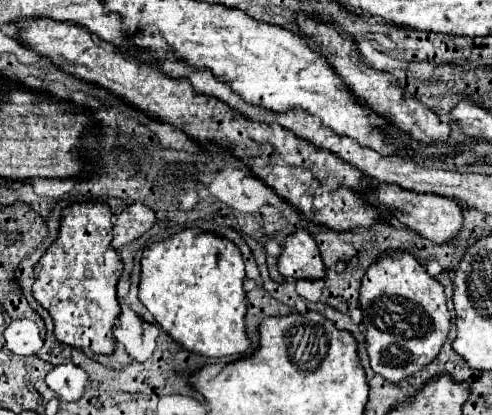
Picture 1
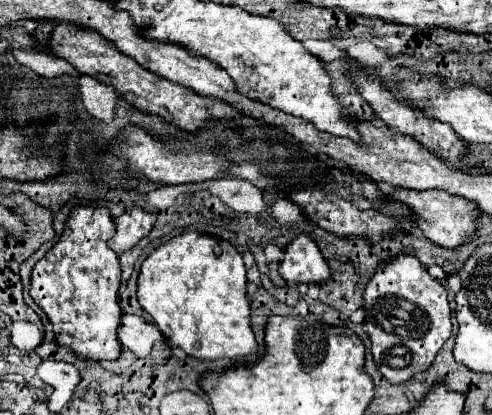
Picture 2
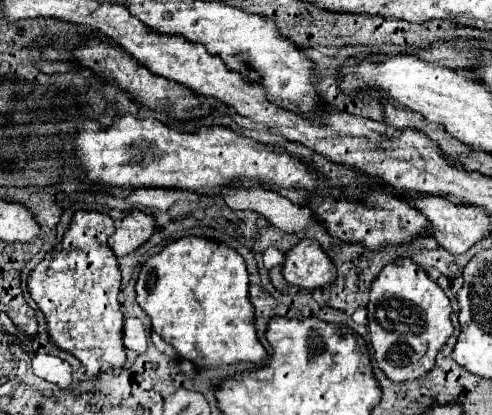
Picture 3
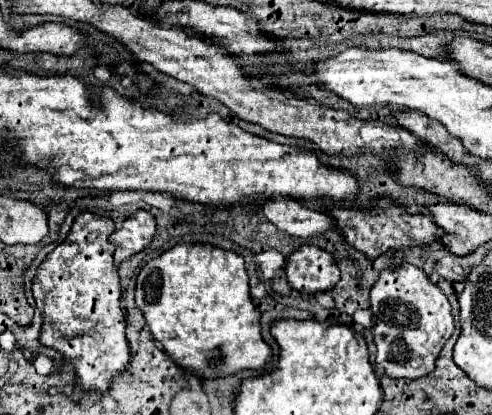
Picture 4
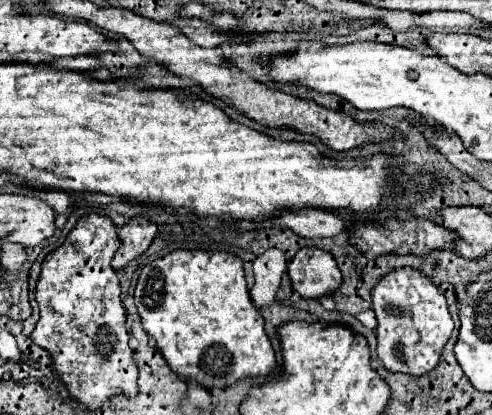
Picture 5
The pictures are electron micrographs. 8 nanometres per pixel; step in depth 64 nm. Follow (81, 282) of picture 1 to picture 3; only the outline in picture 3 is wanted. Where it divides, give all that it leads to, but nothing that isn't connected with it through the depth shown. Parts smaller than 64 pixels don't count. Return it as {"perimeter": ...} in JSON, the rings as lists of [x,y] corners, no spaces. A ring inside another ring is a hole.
{"perimeter":[[[96,210],[76,212],[62,242],[44,256],[28,280],[30,296],[46,316],[50,340],[74,354],[84,364],[86,376],[98,376],[100,370],[126,362],[126,348],[120,340],[124,322],[118,302],[120,270],[114,252],[106,244],[112,232],[114,220],[108,214]]]}

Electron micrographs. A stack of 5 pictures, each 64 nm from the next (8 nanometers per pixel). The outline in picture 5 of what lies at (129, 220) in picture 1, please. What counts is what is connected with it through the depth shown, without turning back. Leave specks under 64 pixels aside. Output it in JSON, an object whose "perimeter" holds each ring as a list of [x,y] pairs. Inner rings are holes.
{"perimeter":[[[136,216],[128,224],[124,224],[118,230],[120,248],[116,250],[116,254],[112,258],[112,268],[120,270],[126,262],[144,254],[148,250],[150,242],[154,240],[154,236],[156,236],[156,224],[144,216]]]}

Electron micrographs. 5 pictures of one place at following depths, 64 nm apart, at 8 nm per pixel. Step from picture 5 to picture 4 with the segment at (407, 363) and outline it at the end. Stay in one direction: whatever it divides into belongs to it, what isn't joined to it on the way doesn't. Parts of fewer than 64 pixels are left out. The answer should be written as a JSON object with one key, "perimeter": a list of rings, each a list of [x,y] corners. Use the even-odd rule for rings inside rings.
{"perimeter":[[[412,264],[380,272],[370,294],[370,312],[376,362],[390,378],[416,380],[432,372],[442,346],[454,332],[448,298],[420,268]]]}

